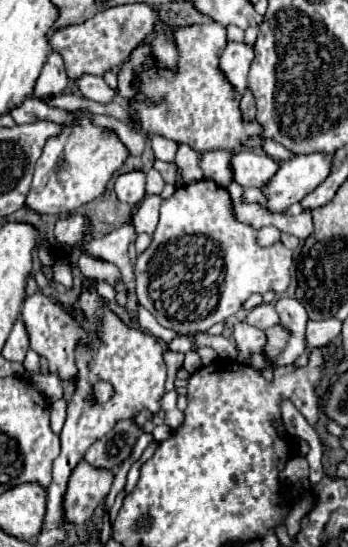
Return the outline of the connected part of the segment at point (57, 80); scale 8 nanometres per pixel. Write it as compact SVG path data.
M52 51L36 81L34 95L40 97L42 101L48 101L52 95L62 93L66 83L68 83L68 77L66 77L66 69L64 69L64 59L58 51Z

